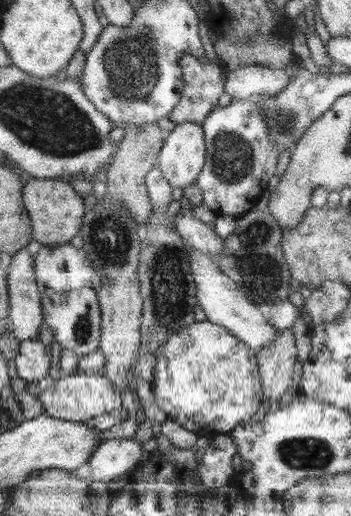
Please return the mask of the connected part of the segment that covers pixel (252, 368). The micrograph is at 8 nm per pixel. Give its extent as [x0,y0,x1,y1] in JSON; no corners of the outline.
[155,321,264,440]

